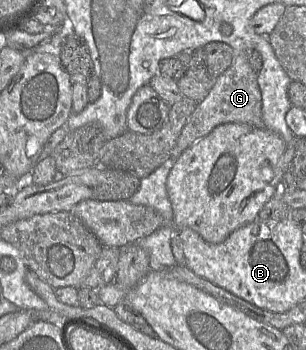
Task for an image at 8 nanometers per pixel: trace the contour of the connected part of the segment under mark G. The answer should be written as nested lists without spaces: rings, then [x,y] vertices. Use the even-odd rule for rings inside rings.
[[[235,52],[231,65],[217,78],[207,97],[197,102],[195,111],[183,127],[170,155],[176,159],[192,144],[207,136],[215,127],[226,123],[248,124],[264,128],[262,118],[262,96],[257,81],[258,73],[251,67],[246,52]]]

